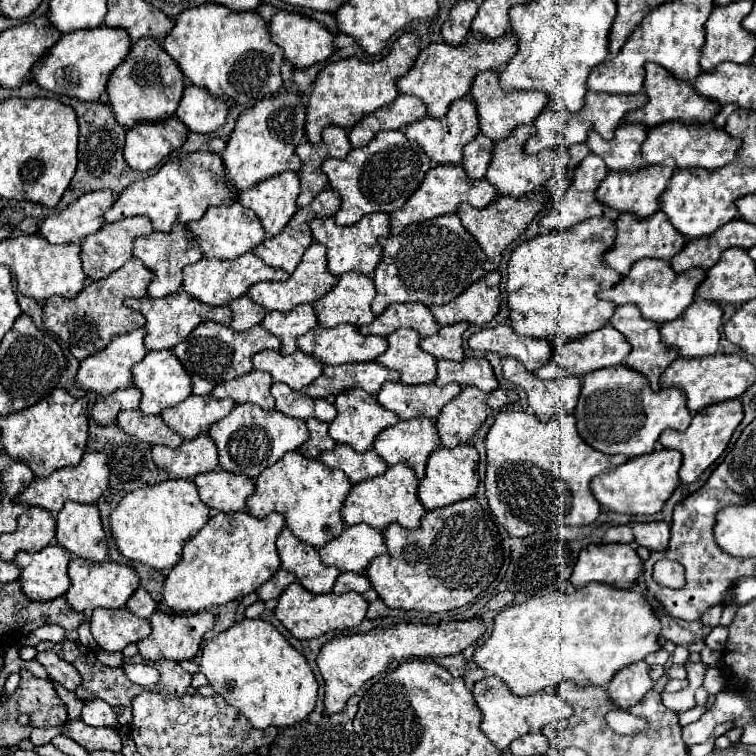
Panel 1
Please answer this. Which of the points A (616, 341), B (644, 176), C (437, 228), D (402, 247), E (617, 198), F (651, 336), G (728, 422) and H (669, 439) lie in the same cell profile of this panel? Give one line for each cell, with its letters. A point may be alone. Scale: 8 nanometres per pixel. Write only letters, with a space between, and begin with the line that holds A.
A
B E
C D
F
G H

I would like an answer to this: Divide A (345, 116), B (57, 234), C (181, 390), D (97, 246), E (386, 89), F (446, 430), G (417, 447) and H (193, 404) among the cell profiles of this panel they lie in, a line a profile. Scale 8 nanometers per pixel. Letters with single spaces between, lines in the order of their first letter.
A E
B
C
D
F
G
H

